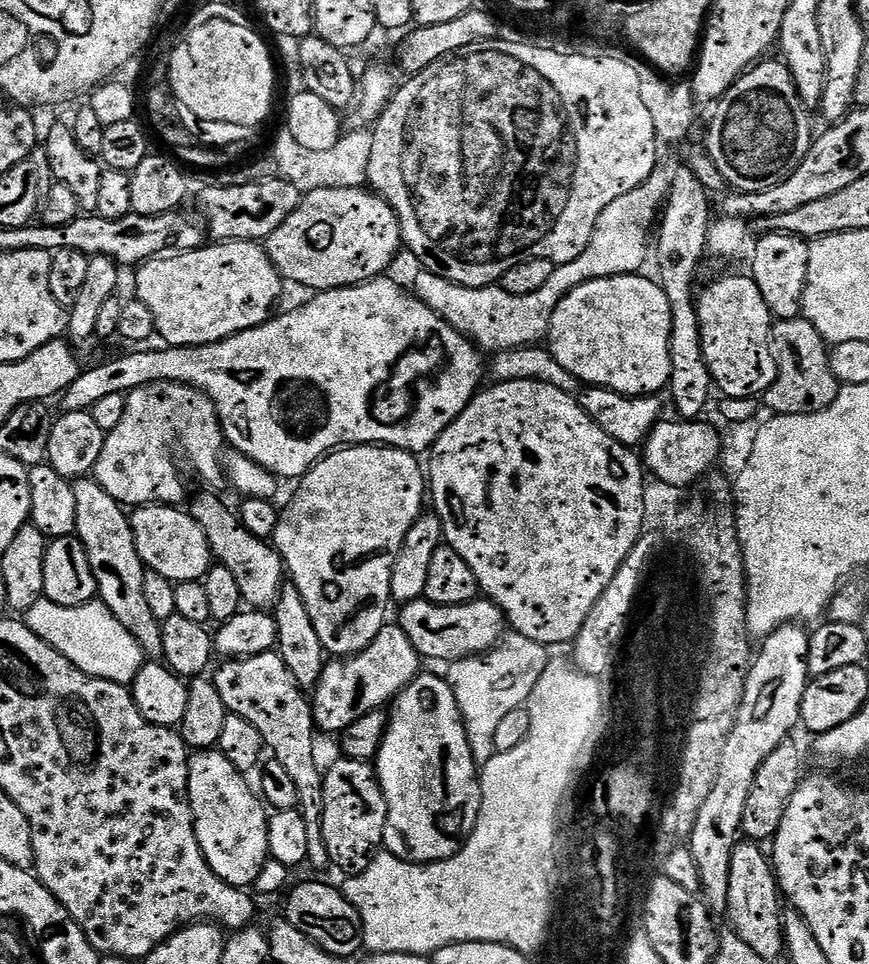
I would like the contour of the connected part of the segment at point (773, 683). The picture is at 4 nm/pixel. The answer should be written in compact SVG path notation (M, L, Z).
M799 623L784 624L769 636L763 637L764 644L755 653L748 669L746 690L742 694L742 706L738 710L738 718L734 722L734 730L730 730L730 738L726 738L726 750L722 750L722 763L718 765L718 778L714 782L714 790L710 790L702 810L698 810L698 822L694 822L692 839L687 847L694 854L694 862L698 862L700 875L700 892L708 911L713 914L724 914L728 910L728 891L730 890L730 858L734 854L742 833L742 814L746 810L746 798L750 795L750 786L754 786L754 774L758 774L758 766L766 762L768 757L782 741L789 739L792 732L800 724L802 710L802 694L810 679L808 675L808 638Z

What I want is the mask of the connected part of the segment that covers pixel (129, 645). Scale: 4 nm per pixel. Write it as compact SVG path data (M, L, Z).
M42 599L34 602L34 606L23 613L22 619L31 632L42 638L42 642L58 650L62 658L78 666L78 670L88 676L128 686L146 662L144 651L140 649L130 630L126 630L126 626L122 626L122 622L114 618L105 604L93 602L82 606L58 606Z

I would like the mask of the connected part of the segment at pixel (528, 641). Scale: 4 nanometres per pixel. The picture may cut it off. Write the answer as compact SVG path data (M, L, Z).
M509 631L489 652L483 652L481 656L453 660L447 665L446 679L450 690L454 690L466 738L470 742L470 750L477 765L482 766L491 756L496 755L494 734L498 725L504 715L510 714L510 710L527 705L534 686L538 686L538 678L542 678L548 665L548 652L549 645L539 644L534 642L534 638Z

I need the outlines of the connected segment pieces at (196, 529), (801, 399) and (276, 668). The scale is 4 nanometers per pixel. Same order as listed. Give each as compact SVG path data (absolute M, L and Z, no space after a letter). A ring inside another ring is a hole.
M140 506L131 513L134 542L145 569L162 574L162 578L179 582L203 581L214 563L212 548L202 526L180 506Z
M803 318L776 320L772 326L772 355L776 358L776 380L770 389L780 403L779 411L784 414L821 412L834 402L840 393L841 383L837 380L828 361L829 345L814 330L814 326Z
M279 651L258 654L245 660L224 660L214 675L214 683L222 702L226 702L229 713L246 718L258 726L264 747L284 767L294 787L298 789L298 807L302 818L306 818L306 830L310 834L310 850L307 863L316 868L328 868L330 861L326 850L326 838L322 838L322 794L324 772L316 761L316 736L318 729L312 719L310 700L305 689L294 682L286 662L282 662Z

